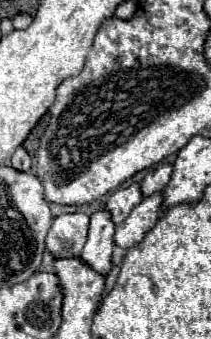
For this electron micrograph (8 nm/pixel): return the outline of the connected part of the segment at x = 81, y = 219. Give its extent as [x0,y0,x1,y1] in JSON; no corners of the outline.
[46,213,90,259]

